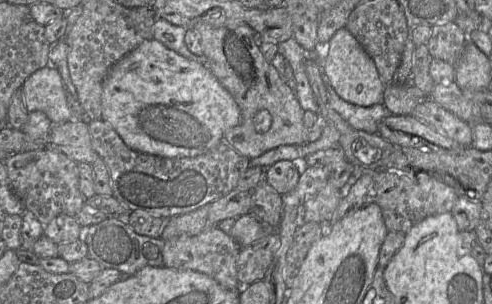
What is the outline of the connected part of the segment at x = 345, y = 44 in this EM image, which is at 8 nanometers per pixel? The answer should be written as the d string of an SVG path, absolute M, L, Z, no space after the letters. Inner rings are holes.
M343 27L335 32L325 46L323 72L338 96L349 103L364 107L382 103L386 85L381 81L374 61L355 37Z

